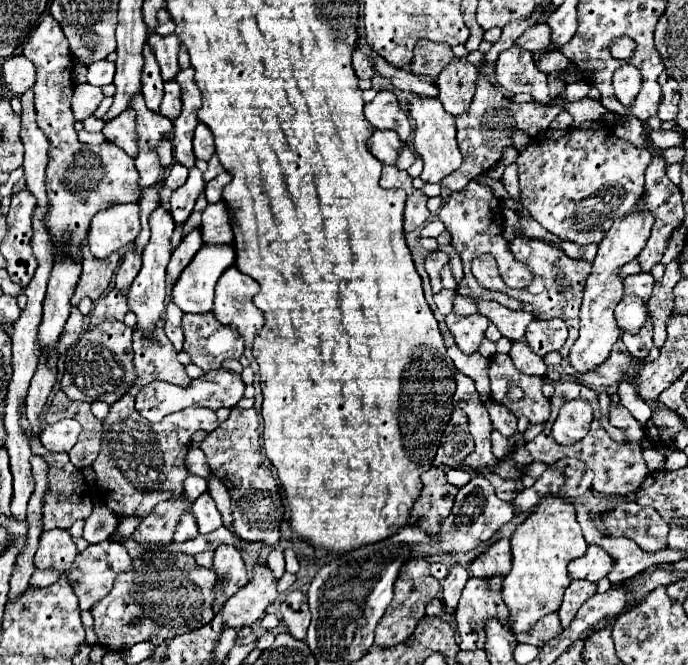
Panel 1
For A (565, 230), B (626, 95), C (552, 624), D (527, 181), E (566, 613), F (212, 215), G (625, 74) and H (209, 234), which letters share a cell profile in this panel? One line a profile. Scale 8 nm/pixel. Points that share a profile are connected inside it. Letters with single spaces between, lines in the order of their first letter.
A D
B G
C
E
F H

